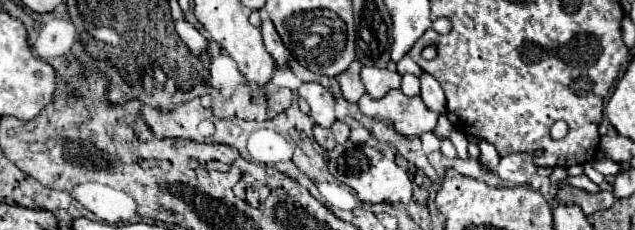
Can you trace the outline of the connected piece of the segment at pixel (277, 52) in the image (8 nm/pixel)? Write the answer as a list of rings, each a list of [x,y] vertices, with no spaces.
[[[269,18],[263,20],[261,32],[263,32],[263,44],[265,44],[267,52],[273,56],[273,60],[275,60],[279,66],[287,66],[291,54],[289,54],[289,50],[283,46],[283,42],[281,42],[281,38],[279,38],[279,34],[277,34],[277,30],[275,30],[275,26],[271,24]]]

